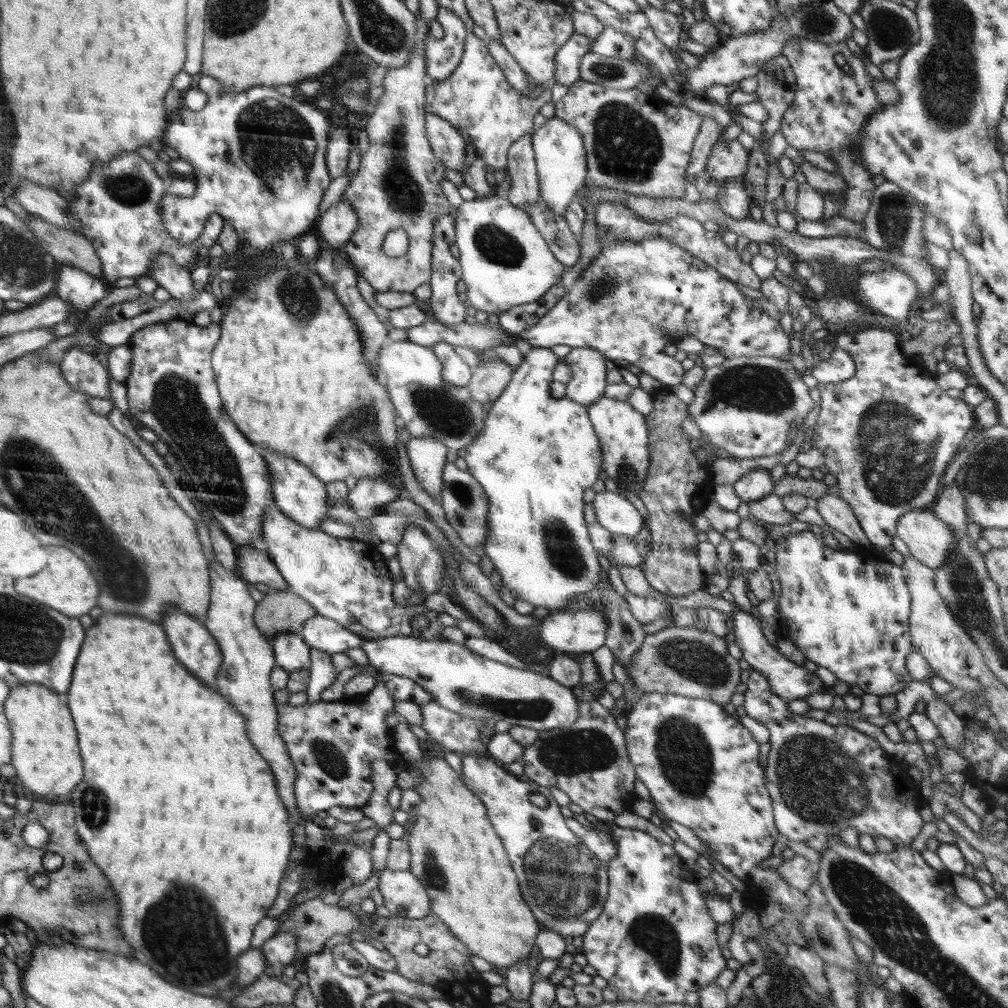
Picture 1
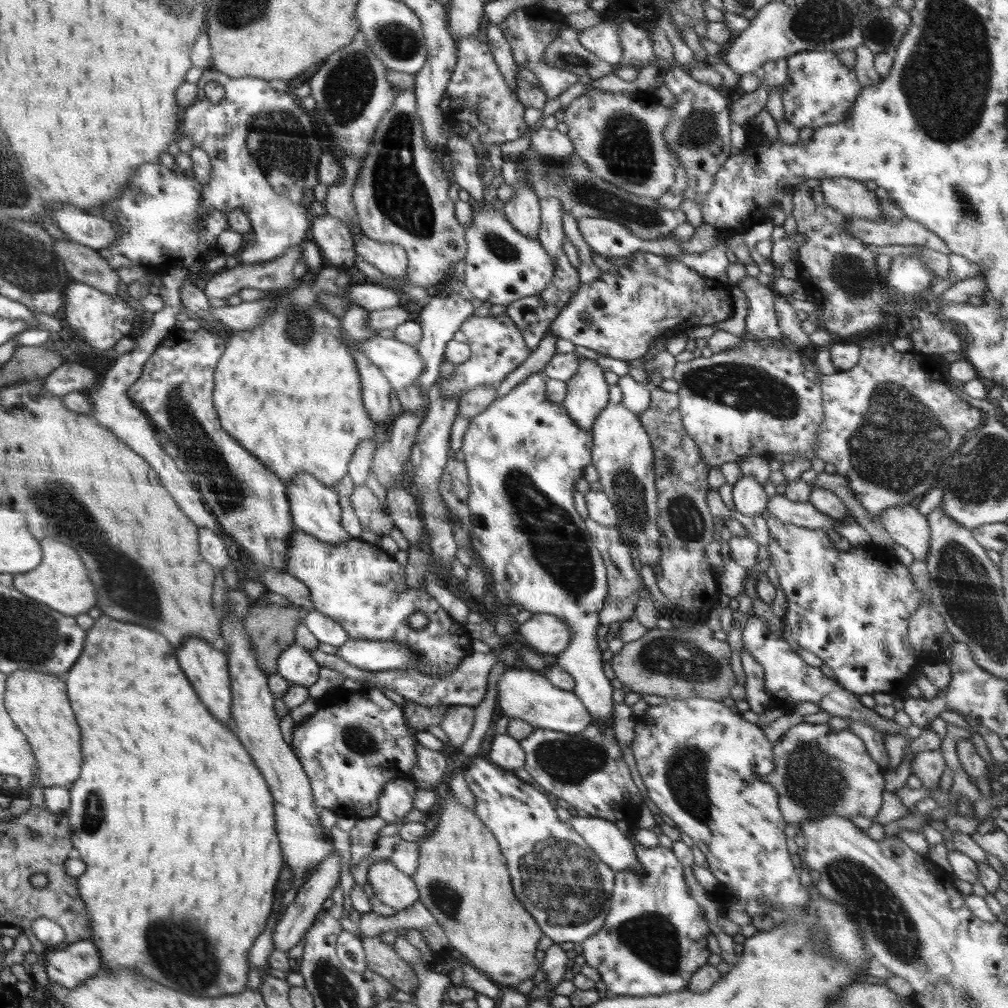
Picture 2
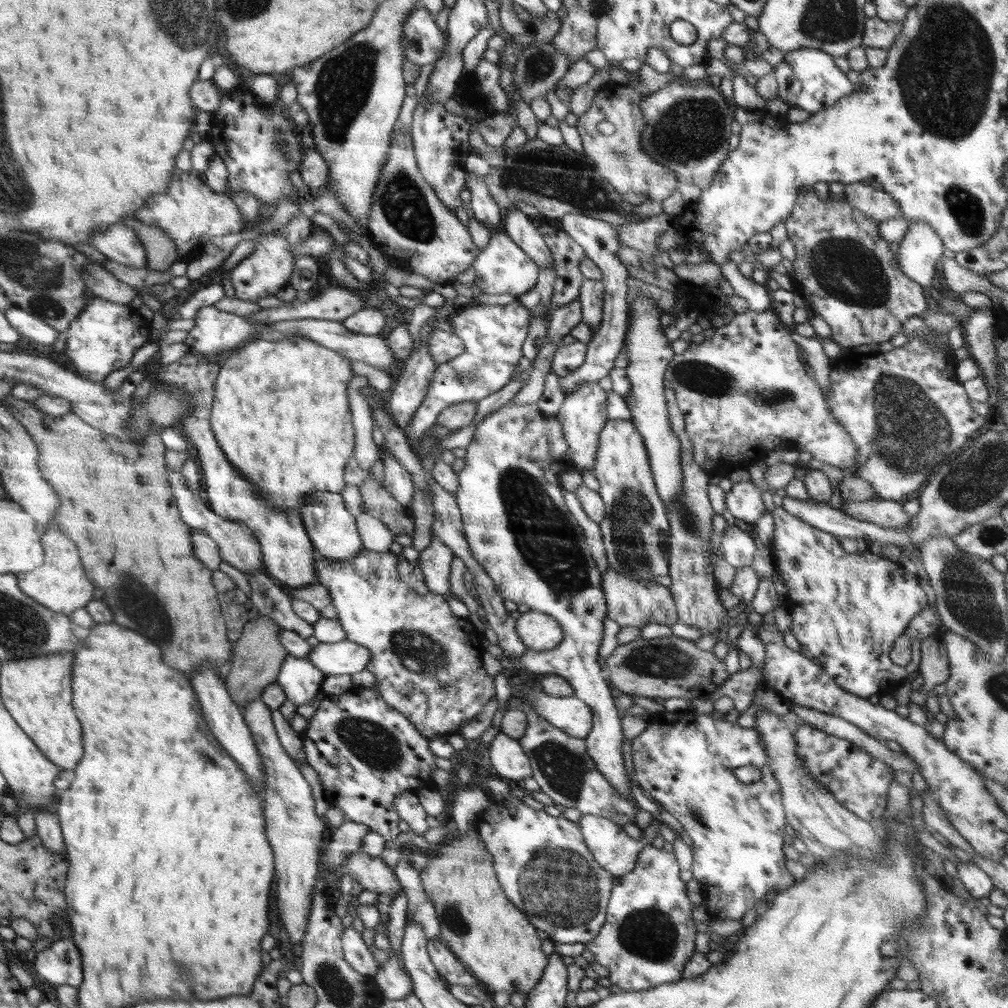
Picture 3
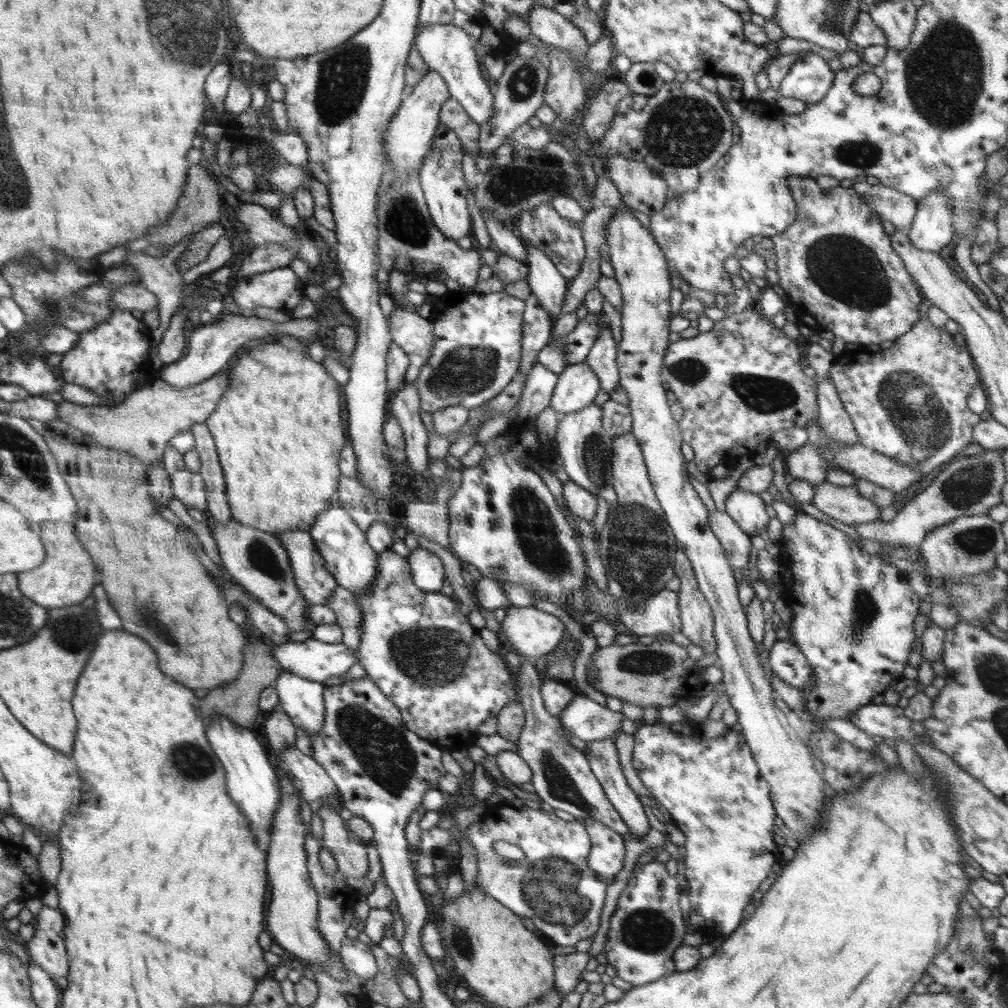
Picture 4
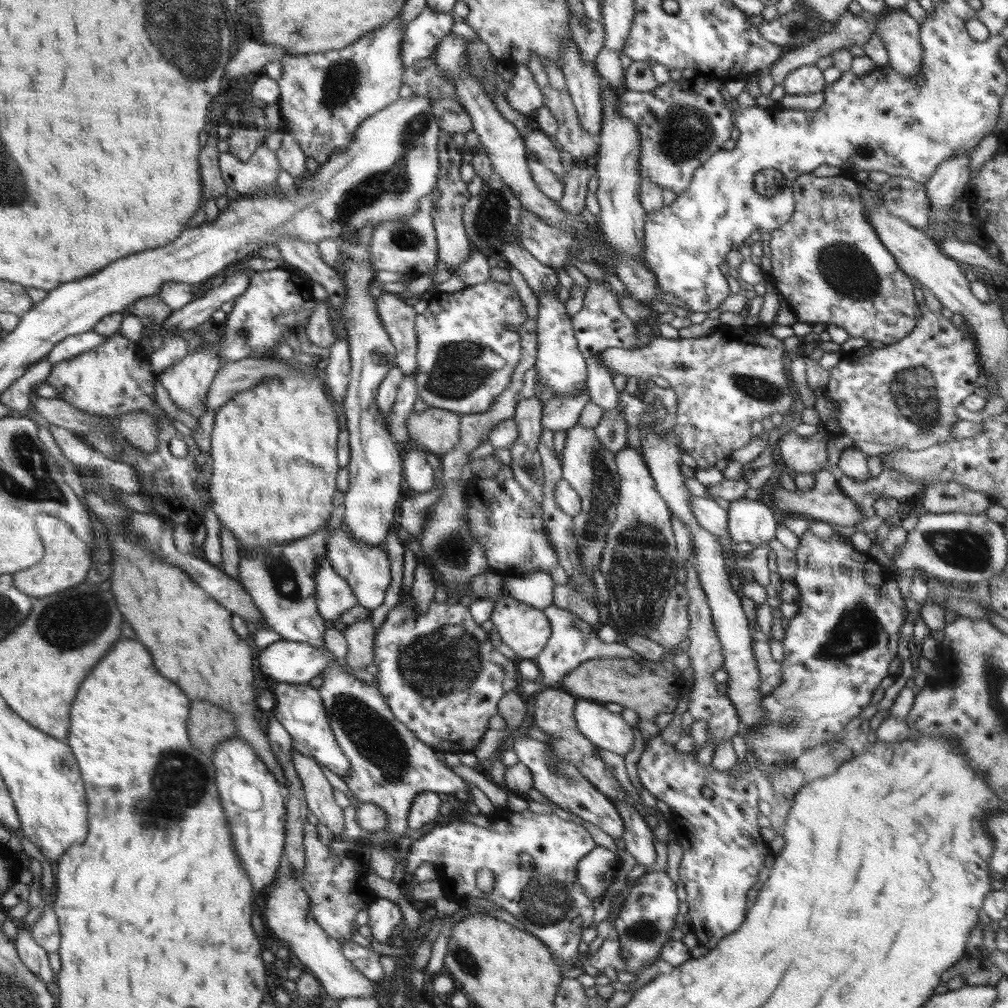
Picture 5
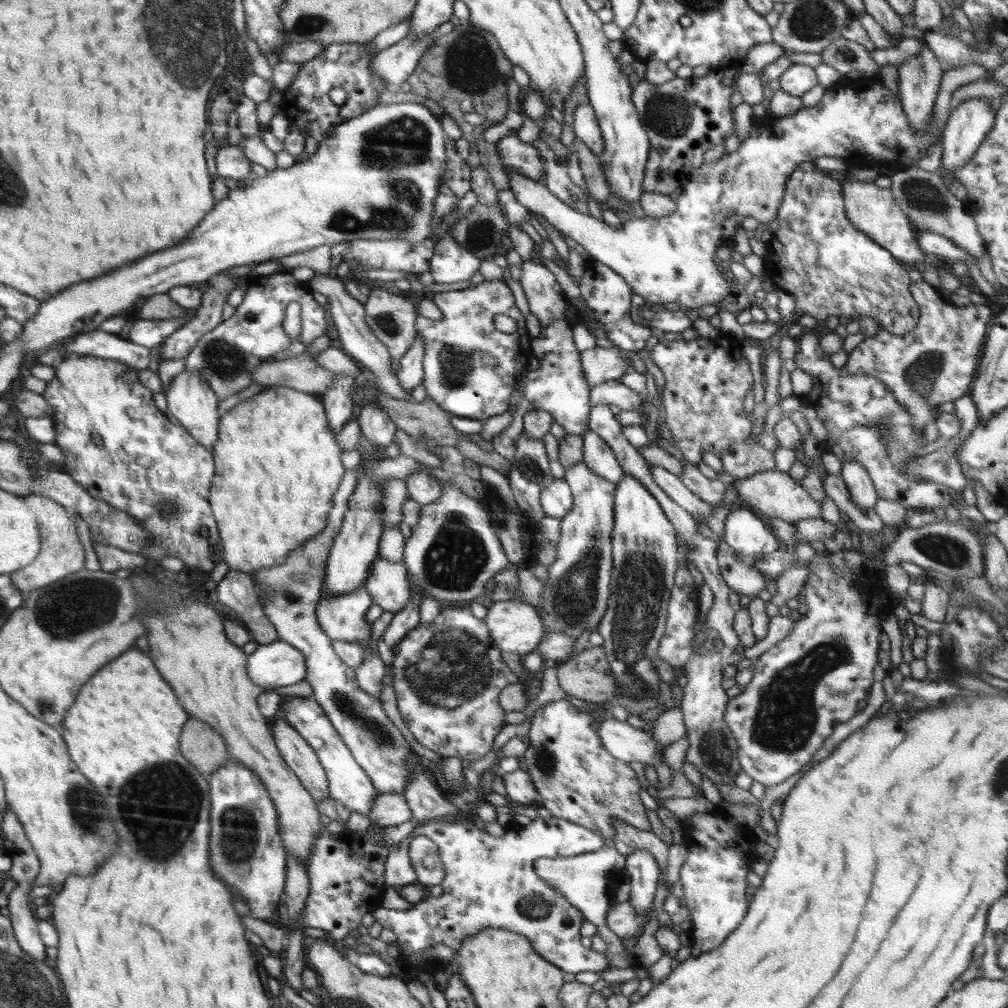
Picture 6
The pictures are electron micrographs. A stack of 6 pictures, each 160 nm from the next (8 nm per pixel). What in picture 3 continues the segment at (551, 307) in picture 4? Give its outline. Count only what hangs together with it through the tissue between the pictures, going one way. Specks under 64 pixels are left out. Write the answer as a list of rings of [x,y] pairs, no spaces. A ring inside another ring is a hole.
[[[517,208],[509,209],[509,211],[502,228],[512,242],[517,244],[538,265],[539,270],[551,266],[553,254],[529,216]]]

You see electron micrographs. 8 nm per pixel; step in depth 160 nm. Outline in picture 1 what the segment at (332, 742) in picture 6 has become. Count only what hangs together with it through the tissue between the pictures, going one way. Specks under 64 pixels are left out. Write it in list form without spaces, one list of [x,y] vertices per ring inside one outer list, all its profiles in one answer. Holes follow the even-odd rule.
[[[279,634],[272,644],[276,666],[289,673],[293,670],[310,669],[311,646],[300,634]]]

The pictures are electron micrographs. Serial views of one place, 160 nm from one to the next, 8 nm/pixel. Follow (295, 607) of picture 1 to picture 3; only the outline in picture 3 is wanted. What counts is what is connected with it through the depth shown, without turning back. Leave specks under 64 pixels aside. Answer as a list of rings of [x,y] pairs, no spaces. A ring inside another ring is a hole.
[[[256,614],[243,628],[242,636],[235,644],[232,668],[223,683],[227,685],[231,699],[240,706],[242,713],[245,712],[244,706],[259,698],[268,686],[278,682],[279,672],[289,655],[279,640],[280,631],[276,621]]]

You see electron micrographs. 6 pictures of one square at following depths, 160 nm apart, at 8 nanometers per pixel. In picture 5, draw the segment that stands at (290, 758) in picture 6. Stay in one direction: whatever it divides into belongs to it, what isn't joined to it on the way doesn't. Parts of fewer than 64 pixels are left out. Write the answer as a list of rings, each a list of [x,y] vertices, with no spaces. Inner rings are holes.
[[[296,745],[291,750],[291,759],[302,783],[312,820],[327,826],[335,840],[344,830],[344,819],[343,808],[336,801],[332,785],[328,783],[324,772],[312,756],[303,755]]]

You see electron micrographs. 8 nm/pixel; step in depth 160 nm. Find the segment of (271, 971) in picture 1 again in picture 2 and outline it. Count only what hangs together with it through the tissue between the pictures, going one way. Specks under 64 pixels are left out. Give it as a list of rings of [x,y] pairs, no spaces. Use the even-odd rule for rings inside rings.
[[[339,853],[328,855],[326,859],[320,861],[319,867],[315,868],[307,882],[298,889],[294,902],[287,906],[286,912],[284,912],[272,932],[272,940],[276,949],[288,952],[290,948],[303,941],[308,928],[311,928],[317,920],[318,914],[322,912],[324,902],[331,897],[332,889],[339,885],[341,862],[342,858]]]

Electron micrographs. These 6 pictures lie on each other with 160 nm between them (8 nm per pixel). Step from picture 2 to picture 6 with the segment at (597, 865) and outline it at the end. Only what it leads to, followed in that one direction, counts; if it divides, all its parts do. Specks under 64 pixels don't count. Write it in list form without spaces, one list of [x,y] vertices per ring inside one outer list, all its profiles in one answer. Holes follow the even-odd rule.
[[[536,817],[532,819],[530,825],[525,826],[516,823],[513,819],[504,829],[504,835],[496,837],[487,833],[487,831],[478,829],[476,825],[464,826],[464,824],[458,824],[458,822],[446,824],[446,822],[438,822],[438,820],[429,820],[418,824],[407,838],[400,841],[398,850],[389,853],[384,872],[386,886],[406,886],[418,881],[418,875],[416,875],[409,856],[410,841],[417,836],[427,836],[438,846],[439,856],[444,864],[445,876],[442,884],[440,884],[443,889],[442,896],[436,898],[436,896],[428,893],[421,902],[415,903],[407,910],[388,909],[377,904],[372,911],[374,920],[380,922],[384,929],[391,930],[398,937],[395,946],[400,949],[401,961],[405,967],[428,972],[434,976],[438,970],[444,970],[445,966],[436,968],[438,960],[425,955],[429,948],[443,942],[446,946],[450,946],[452,950],[458,950],[462,946],[464,939],[480,933],[482,929],[494,927],[504,928],[528,938],[532,948],[542,958],[555,964],[564,972],[571,972],[576,975],[578,972],[589,970],[600,973],[605,968],[608,968],[609,962],[604,953],[595,952],[580,943],[580,929],[584,918],[578,908],[566,901],[566,896],[558,893],[556,889],[548,887],[544,882],[538,884],[538,886],[534,884],[534,888],[522,888],[522,882],[526,882],[528,870],[532,872],[537,858],[569,857],[595,851],[605,845],[604,839],[598,833],[592,832],[579,824],[557,817],[552,817],[547,822],[542,817]]]

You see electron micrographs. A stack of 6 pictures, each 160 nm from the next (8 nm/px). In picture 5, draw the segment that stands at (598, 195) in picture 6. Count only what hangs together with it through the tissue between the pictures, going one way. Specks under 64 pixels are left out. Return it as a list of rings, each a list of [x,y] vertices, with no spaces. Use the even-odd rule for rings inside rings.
[[[548,83],[541,93],[544,97],[543,106],[550,109],[550,112],[556,117],[559,124],[558,132],[552,136],[554,142],[560,144],[565,152],[570,152],[574,159],[585,158],[585,160],[589,160],[589,158],[597,152],[599,143],[592,134],[582,128],[578,120],[575,106],[572,104],[572,99],[567,89],[558,91],[557,89],[552,89]]]

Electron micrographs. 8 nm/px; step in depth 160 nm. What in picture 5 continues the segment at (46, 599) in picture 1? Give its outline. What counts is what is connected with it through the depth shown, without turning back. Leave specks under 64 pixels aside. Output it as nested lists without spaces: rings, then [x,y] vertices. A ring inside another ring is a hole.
[[[40,513],[34,520],[40,536],[44,536],[43,544],[46,546],[46,554],[44,560],[40,559],[40,564],[36,564],[36,568],[26,568],[24,572],[13,573],[13,576],[16,576],[15,587],[34,598],[34,596],[42,597],[64,592],[72,586],[86,582],[90,562],[93,562],[90,560],[88,544],[84,544],[80,537],[74,536],[70,525],[57,516]]]

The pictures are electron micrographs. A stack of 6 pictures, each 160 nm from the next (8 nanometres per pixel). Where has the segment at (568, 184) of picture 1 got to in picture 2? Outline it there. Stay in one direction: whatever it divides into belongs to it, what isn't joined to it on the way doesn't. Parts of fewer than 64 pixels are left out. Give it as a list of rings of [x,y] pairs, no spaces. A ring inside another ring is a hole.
[[[543,126],[532,133],[530,147],[556,163],[565,161],[567,156],[575,152],[573,142],[566,133]],[[543,198],[541,206],[541,225],[539,236],[542,248],[545,248],[553,262],[563,253],[562,245],[566,239],[563,231],[562,217],[564,216],[560,201],[557,198]]]

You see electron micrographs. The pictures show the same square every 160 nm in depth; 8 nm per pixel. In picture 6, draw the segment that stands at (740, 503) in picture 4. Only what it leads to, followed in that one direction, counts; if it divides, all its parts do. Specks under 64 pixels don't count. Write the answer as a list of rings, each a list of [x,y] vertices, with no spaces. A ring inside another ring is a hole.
[[[746,506],[732,509],[726,518],[723,540],[735,550],[739,562],[752,567],[759,558],[776,551],[779,542],[772,528],[766,526],[754,510]]]

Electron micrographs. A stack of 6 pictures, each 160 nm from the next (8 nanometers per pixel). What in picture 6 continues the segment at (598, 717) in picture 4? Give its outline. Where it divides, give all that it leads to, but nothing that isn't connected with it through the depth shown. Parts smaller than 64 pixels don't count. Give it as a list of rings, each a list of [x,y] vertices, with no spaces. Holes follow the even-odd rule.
[[[604,719],[598,722],[598,726],[601,743],[614,758],[625,763],[636,760],[650,767],[659,762],[660,744],[646,731],[632,727],[627,721],[616,719]]]

